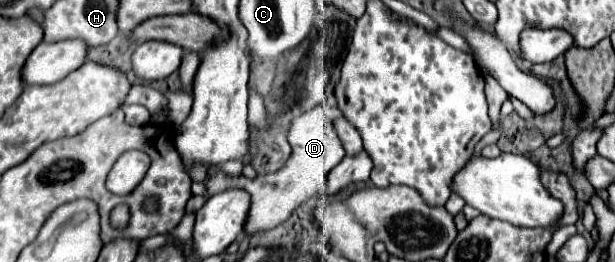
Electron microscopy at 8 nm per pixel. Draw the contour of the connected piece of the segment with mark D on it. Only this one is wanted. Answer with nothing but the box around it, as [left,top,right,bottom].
[205,106,343,236]

